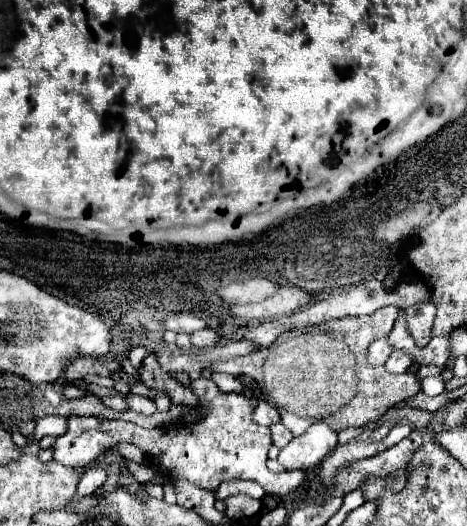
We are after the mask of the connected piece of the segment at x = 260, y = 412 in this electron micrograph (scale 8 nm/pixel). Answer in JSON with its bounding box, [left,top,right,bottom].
[254,399,280,425]

